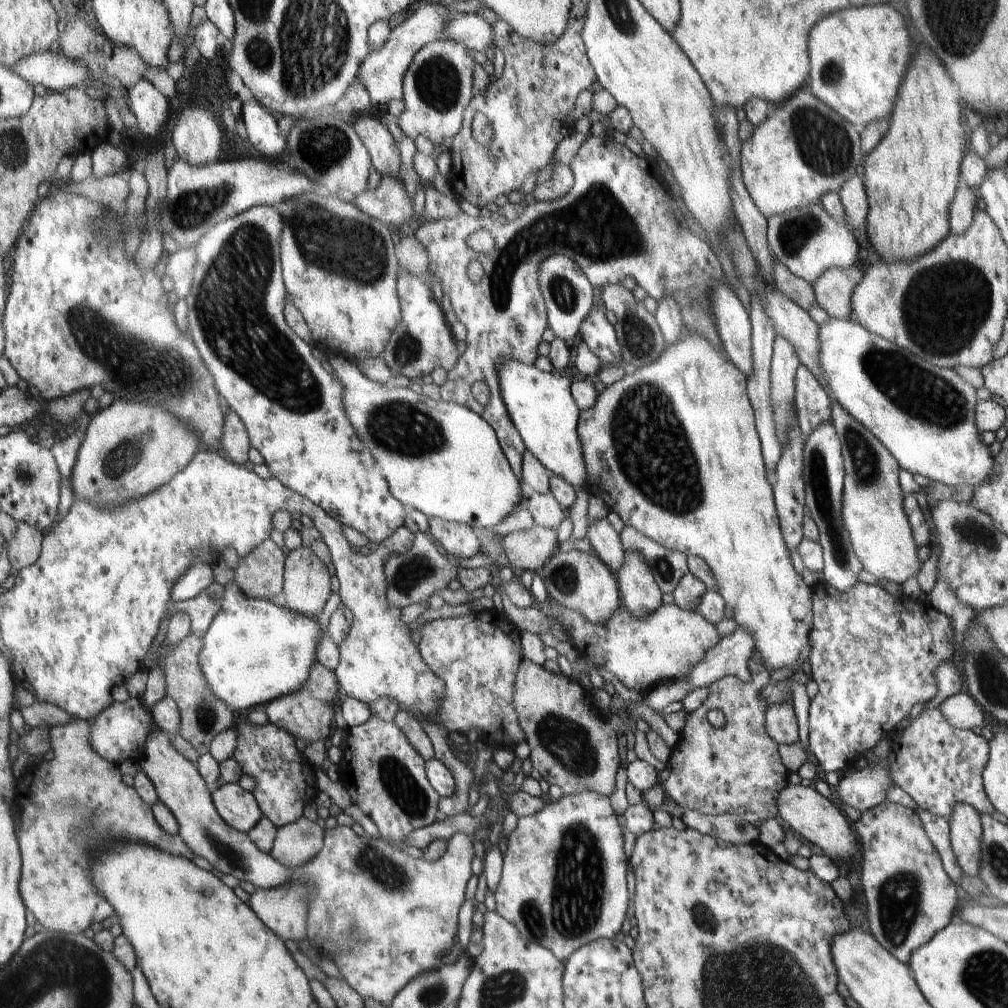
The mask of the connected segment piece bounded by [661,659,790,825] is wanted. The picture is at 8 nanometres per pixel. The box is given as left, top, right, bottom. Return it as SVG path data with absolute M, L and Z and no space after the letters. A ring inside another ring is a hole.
M750 659L750 680L742 682L738 677L728 675L708 687L708 698L702 706L694 712L687 713L686 724L680 732L678 744L672 747L666 768L670 775L662 781L664 792L670 796L678 806L684 810L700 811L708 816L731 814L738 816L746 822L758 825L768 819L778 819L778 808L776 808L776 796L782 788L788 786L789 770L784 766L779 752L778 743L768 736L766 730L766 703L760 698L762 688L768 685L770 680L770 669L762 662ZM718 708L723 712L726 724L723 728L716 729L706 719L706 714L711 709Z

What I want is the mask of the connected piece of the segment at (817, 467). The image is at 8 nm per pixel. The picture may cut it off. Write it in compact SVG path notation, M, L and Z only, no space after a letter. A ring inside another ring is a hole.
M822 422L814 428L814 432L806 437L804 443L803 480L805 484L805 500L807 513L820 532L820 546L824 552L824 580L845 594L856 584L862 584L858 574L863 572L860 560L856 558L850 544L842 518L843 484L845 466L842 456L841 442L832 422Z

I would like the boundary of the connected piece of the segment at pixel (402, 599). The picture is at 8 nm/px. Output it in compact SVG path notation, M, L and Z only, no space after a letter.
M418 531L408 552L392 553L385 560L386 596L390 604L394 604L394 608L405 609L412 604L428 603L434 592L442 592L452 580L458 580L460 570L461 566L458 566L456 559L449 557L439 545L432 543L424 533Z

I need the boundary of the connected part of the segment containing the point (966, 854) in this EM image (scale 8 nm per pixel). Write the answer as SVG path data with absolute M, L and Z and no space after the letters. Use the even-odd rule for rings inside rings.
M956 804L950 816L950 842L964 874L980 876L983 828L980 815L969 804Z

